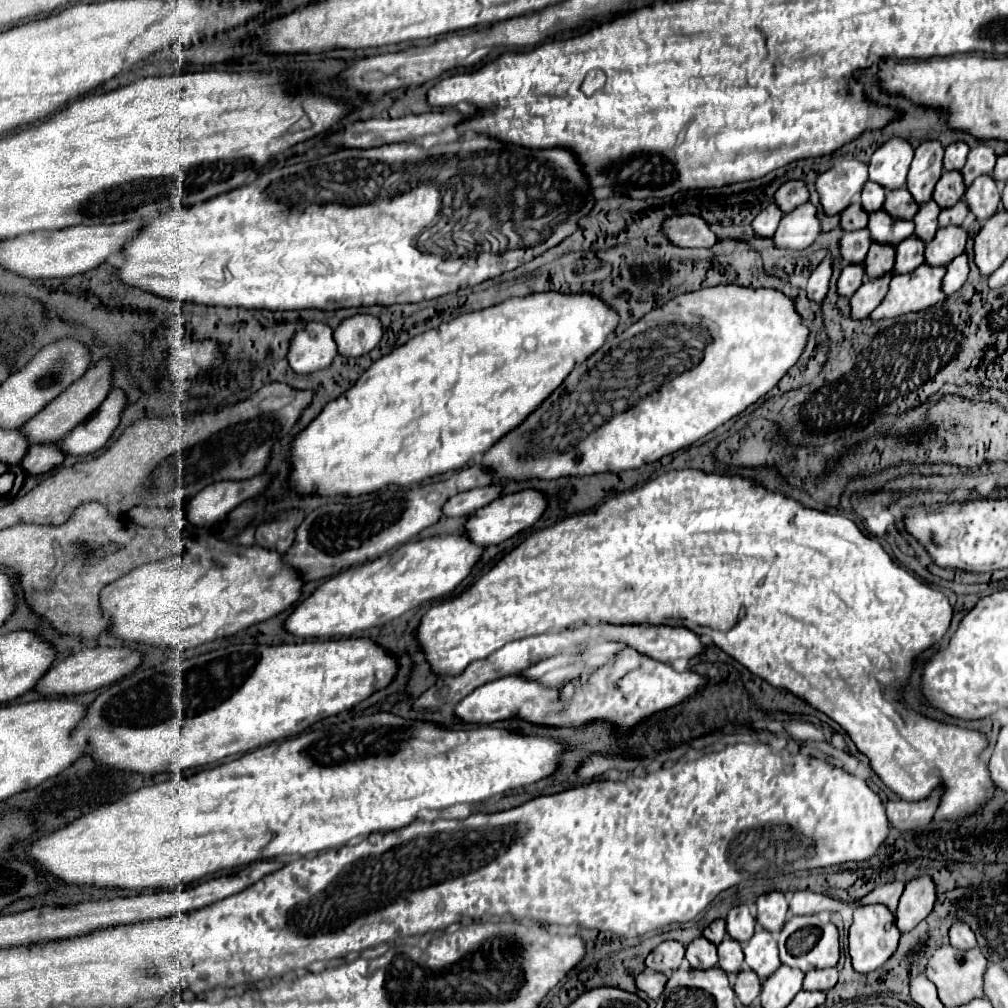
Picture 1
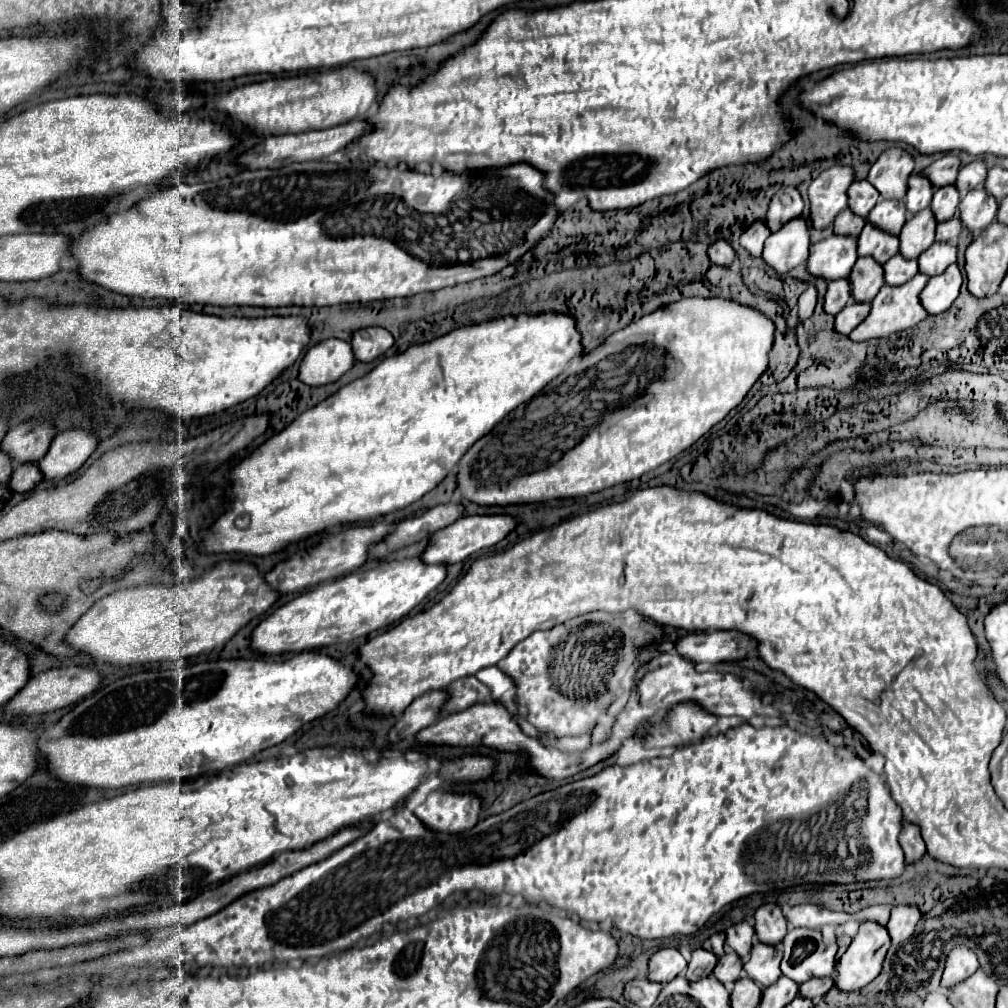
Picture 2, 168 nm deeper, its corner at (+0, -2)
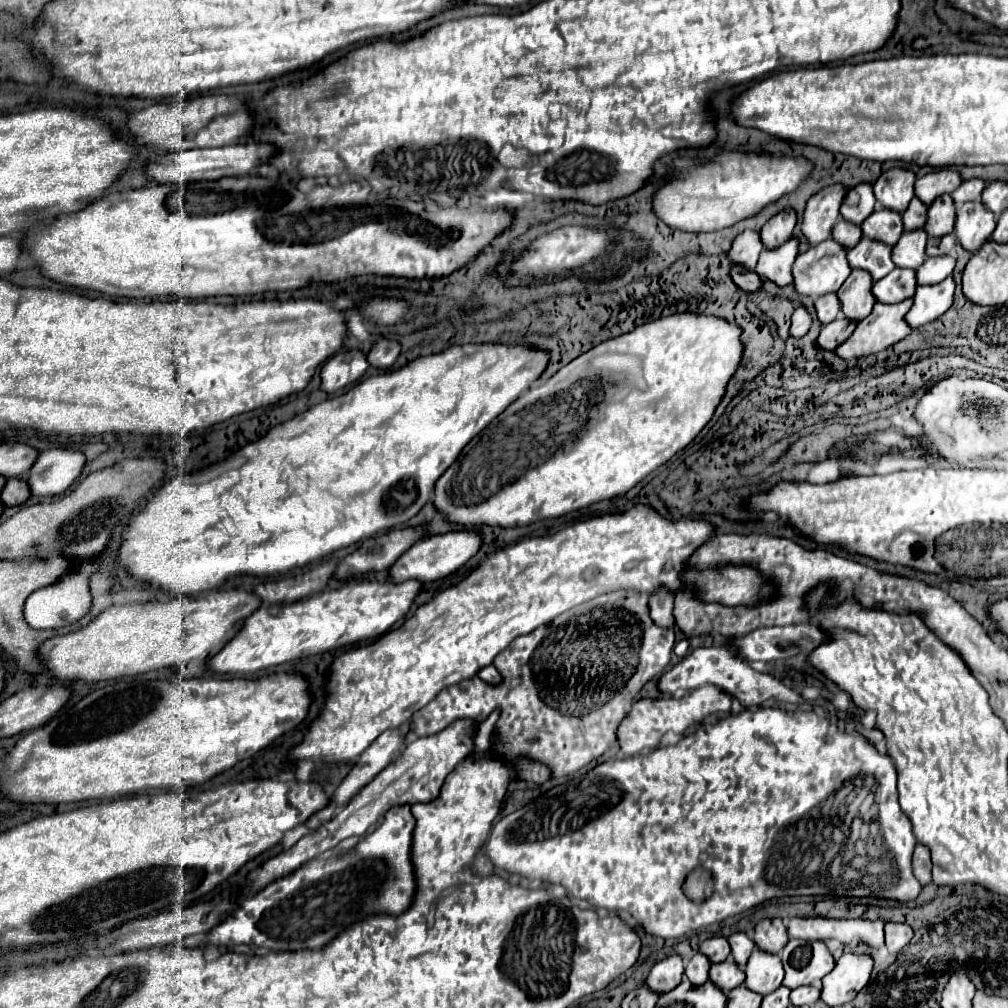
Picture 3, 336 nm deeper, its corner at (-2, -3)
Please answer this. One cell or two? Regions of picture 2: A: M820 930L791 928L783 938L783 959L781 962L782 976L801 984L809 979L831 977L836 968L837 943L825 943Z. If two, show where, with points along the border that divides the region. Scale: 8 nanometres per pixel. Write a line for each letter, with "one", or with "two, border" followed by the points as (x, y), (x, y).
A: one

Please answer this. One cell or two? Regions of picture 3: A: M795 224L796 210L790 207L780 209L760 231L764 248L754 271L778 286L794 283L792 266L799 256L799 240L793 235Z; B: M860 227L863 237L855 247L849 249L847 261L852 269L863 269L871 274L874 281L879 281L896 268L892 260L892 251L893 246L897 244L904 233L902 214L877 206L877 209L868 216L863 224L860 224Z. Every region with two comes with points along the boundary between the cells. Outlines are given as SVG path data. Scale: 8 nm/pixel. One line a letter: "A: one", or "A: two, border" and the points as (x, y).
A: two, border (792, 235), (776, 248), (764, 247)
B: two, border (863, 237), (882, 241), (892, 247)

